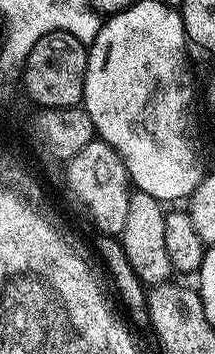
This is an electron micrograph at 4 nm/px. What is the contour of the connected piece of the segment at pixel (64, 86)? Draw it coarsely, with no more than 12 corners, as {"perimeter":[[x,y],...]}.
{"perimeter":[[52,32],[25,59],[23,92],[46,108],[85,98],[87,45]]}

